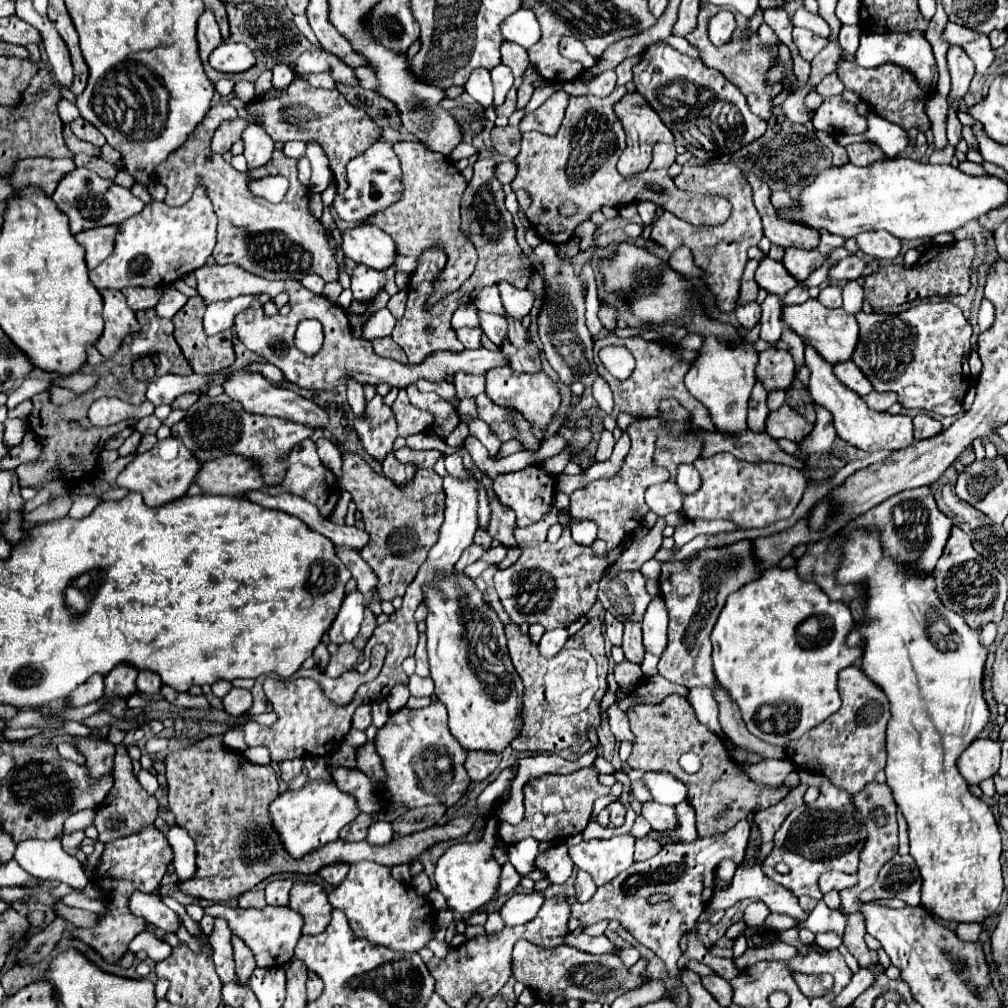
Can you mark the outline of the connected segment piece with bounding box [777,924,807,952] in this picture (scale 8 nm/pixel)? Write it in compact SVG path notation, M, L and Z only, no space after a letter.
M797 924L797 926L789 928L789 930L779 932L779 934L777 934L777 938L779 938L779 940L783 940L785 944L795 946L799 952L807 952L807 946L805 946L805 944L801 944L801 940L799 940L799 930L801 930L801 924Z

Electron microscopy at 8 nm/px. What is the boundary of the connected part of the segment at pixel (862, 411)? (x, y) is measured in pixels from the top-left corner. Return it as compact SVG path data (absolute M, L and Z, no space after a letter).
M805 346L805 364L811 370L811 380L809 380L809 392L811 398L829 408L829 412L833 414L833 424L837 430L837 436L843 438L845 442L849 442L851 446L865 450L865 452L875 452L875 450L903 450L909 448L915 438L913 438L913 424L911 424L911 416L905 414L889 414L889 412L873 412L861 398L855 396L855 392L849 392L835 376L833 376L833 366L825 360L821 360L821 356L817 356L817 352L813 352L813 348Z

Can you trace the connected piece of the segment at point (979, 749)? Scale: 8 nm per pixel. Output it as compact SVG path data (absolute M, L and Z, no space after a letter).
M977 738L971 746L959 756L957 768L967 784L979 784L985 778L991 778L999 770L1001 742L991 738Z

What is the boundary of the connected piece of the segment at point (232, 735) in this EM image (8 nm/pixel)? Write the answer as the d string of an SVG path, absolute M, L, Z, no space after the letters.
M229 730L229 732L223 736L223 744L225 744L229 750L241 750L241 752L243 752L243 750L247 748L241 730Z

